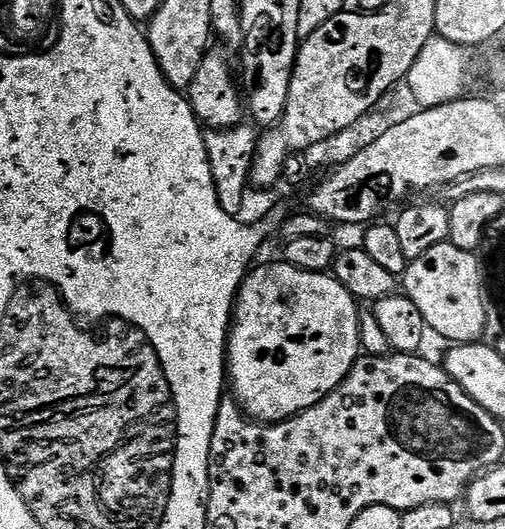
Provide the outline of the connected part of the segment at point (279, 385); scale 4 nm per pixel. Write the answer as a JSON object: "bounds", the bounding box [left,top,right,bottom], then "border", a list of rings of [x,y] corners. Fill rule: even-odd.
{"bounds":[227,263,363,423],"border":[[[265,263],[257,267],[261,269],[254,268],[241,282],[241,289],[237,293],[235,308],[231,314],[231,328],[227,334],[228,380],[230,382],[233,380],[233,393],[237,396],[238,403],[253,416],[250,418],[257,423],[280,423],[289,420],[290,417],[308,414],[311,407],[315,407],[330,393],[338,392],[346,384],[349,372],[357,364],[363,353],[359,302],[347,291],[347,287],[343,287],[343,283],[339,283],[336,277],[328,272],[312,273],[311,271],[296,269],[294,265],[273,264]]]}

